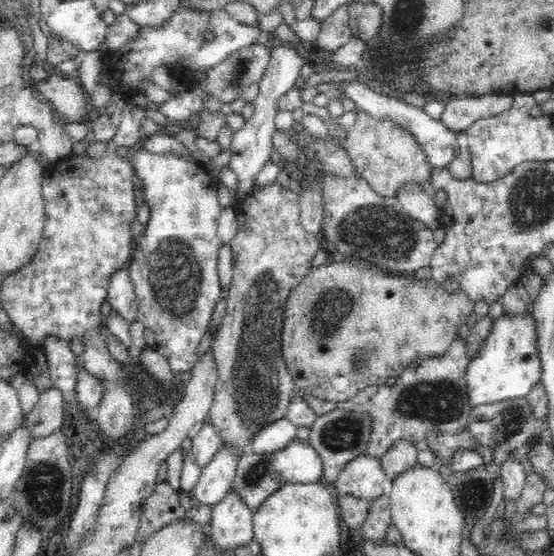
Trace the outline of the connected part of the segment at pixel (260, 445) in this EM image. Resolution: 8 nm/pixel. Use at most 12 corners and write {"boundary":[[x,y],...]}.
{"boundary":[[283,417],[257,432],[249,447],[258,454],[285,449],[298,427]]}

